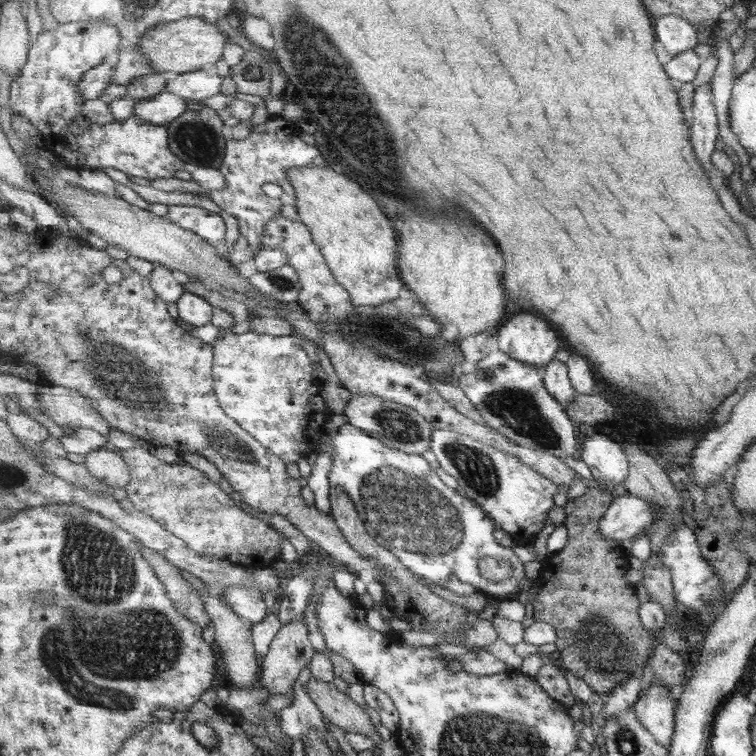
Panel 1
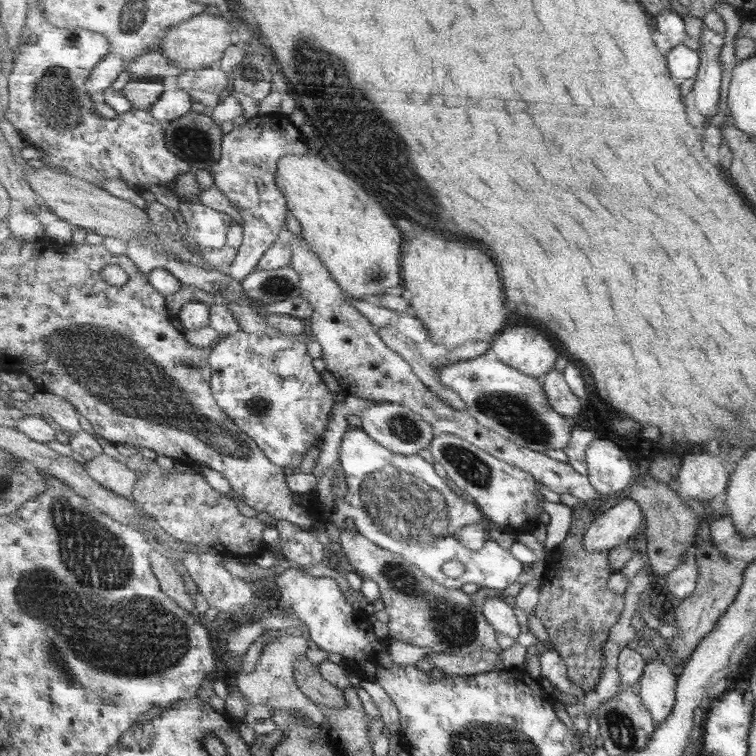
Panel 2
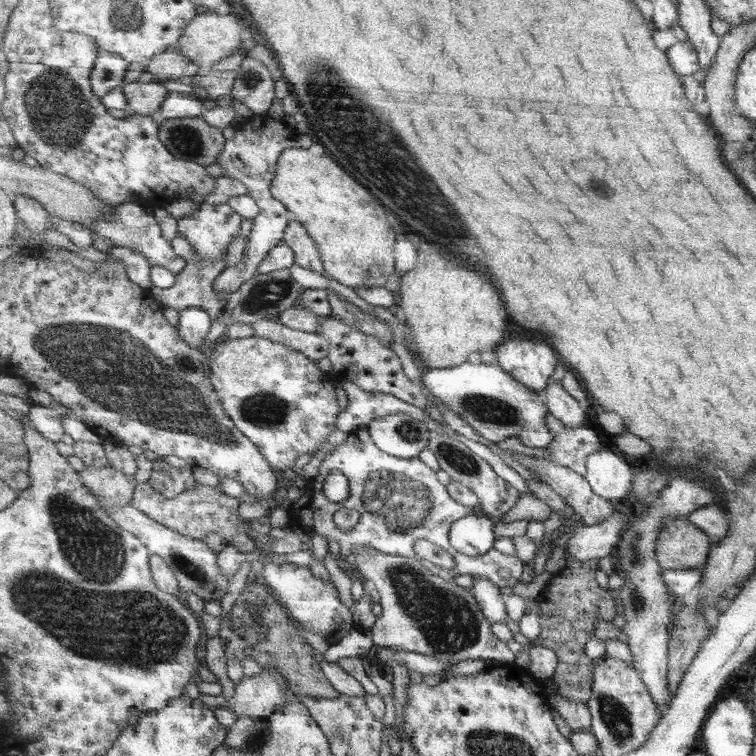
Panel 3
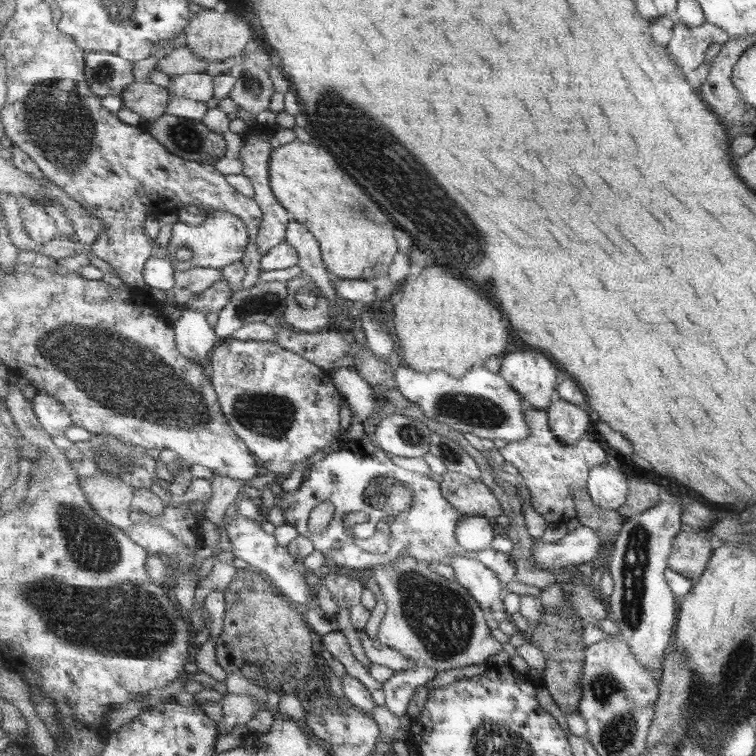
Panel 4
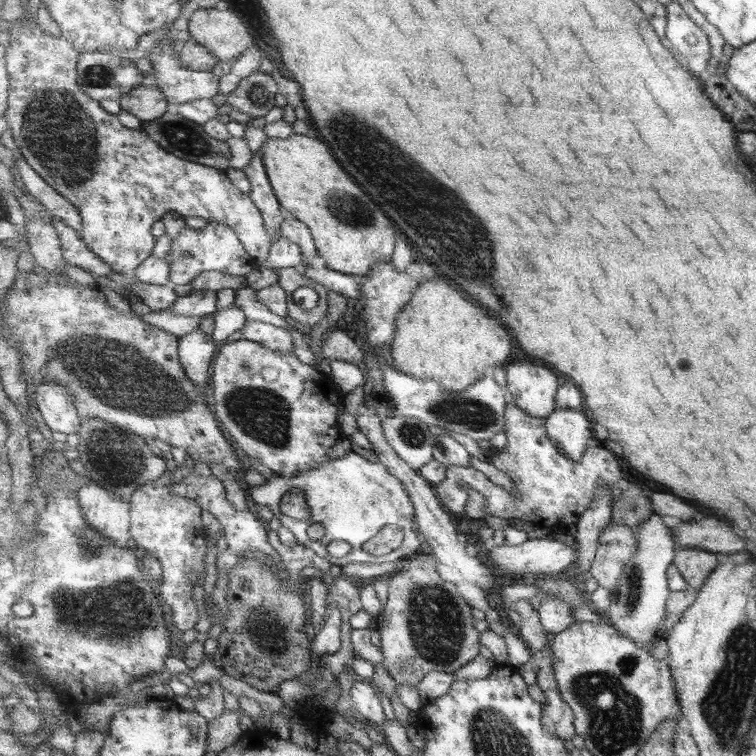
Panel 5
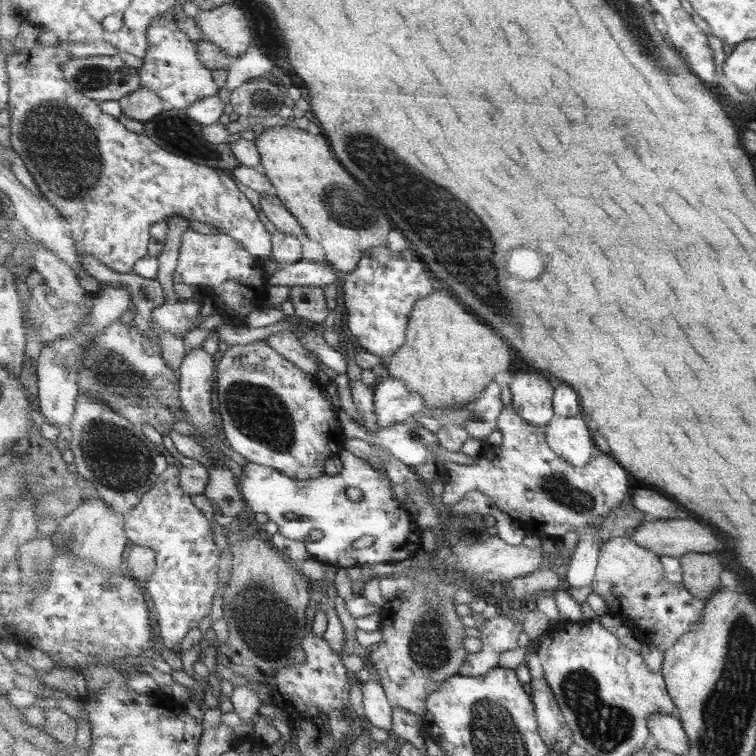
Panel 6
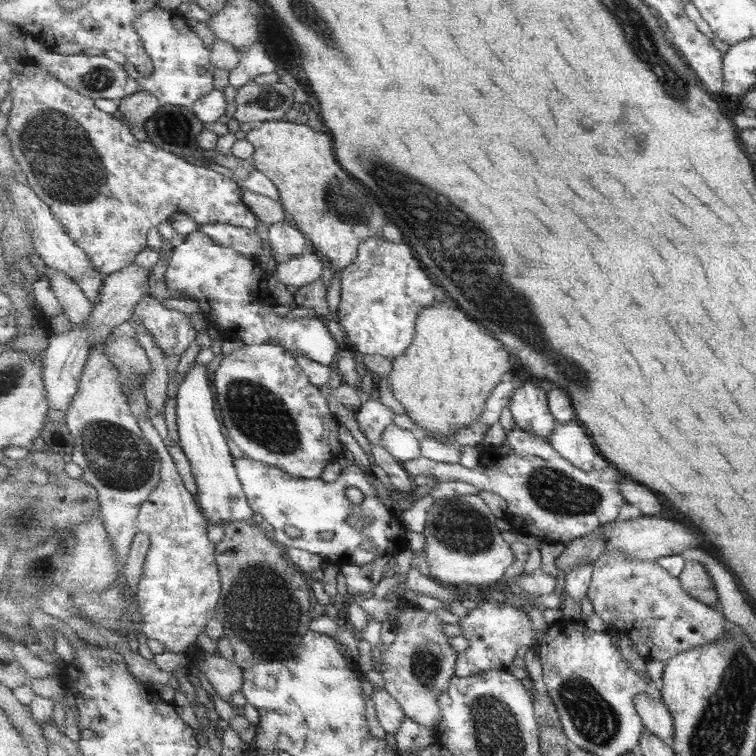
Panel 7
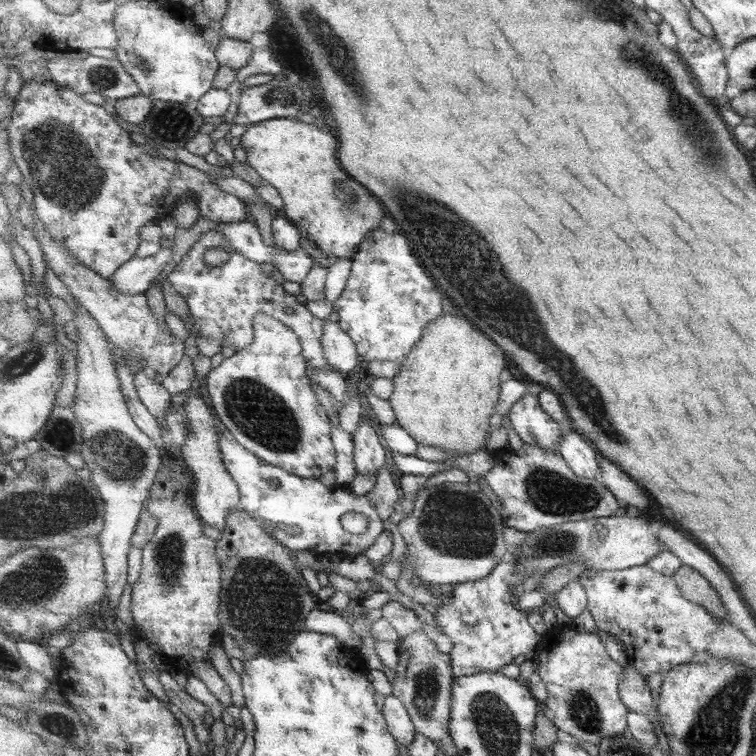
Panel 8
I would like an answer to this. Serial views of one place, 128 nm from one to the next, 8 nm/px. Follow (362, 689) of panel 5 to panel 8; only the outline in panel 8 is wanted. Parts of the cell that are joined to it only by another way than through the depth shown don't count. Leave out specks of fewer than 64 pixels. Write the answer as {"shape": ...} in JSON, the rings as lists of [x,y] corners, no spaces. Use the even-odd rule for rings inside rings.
{"shape":[[[395,695],[385,698],[382,706],[387,726],[399,744],[406,748],[415,740],[415,725],[407,710],[406,704]]]}

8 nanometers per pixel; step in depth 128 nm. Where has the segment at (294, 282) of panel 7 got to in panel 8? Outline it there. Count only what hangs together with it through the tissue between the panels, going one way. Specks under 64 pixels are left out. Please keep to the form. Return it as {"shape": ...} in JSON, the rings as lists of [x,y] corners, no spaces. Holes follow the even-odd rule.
{"shape":[[[254,219],[238,223],[220,223],[215,230],[227,236],[229,244],[249,260],[273,264],[284,280],[301,284],[315,266],[315,260],[303,249],[293,251],[267,246]]]}

